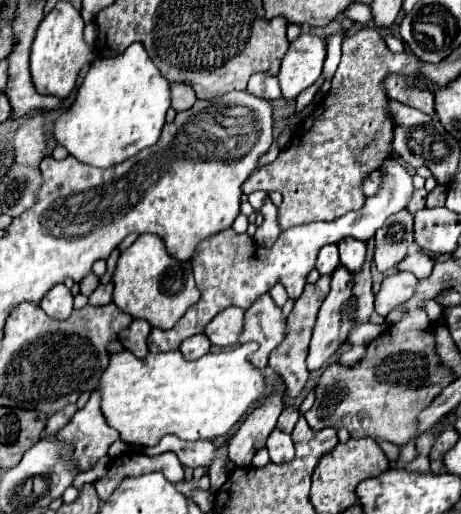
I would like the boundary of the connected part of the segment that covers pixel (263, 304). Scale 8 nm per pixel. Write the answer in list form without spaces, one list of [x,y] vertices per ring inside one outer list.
[[[265,293],[251,305],[251,309],[245,311],[245,321],[243,321],[243,331],[239,335],[239,343],[257,343],[259,349],[249,355],[249,361],[263,369],[267,367],[267,359],[271,349],[275,349],[283,337],[285,337],[285,327],[287,321],[283,319],[281,309],[273,303],[273,299]]]

